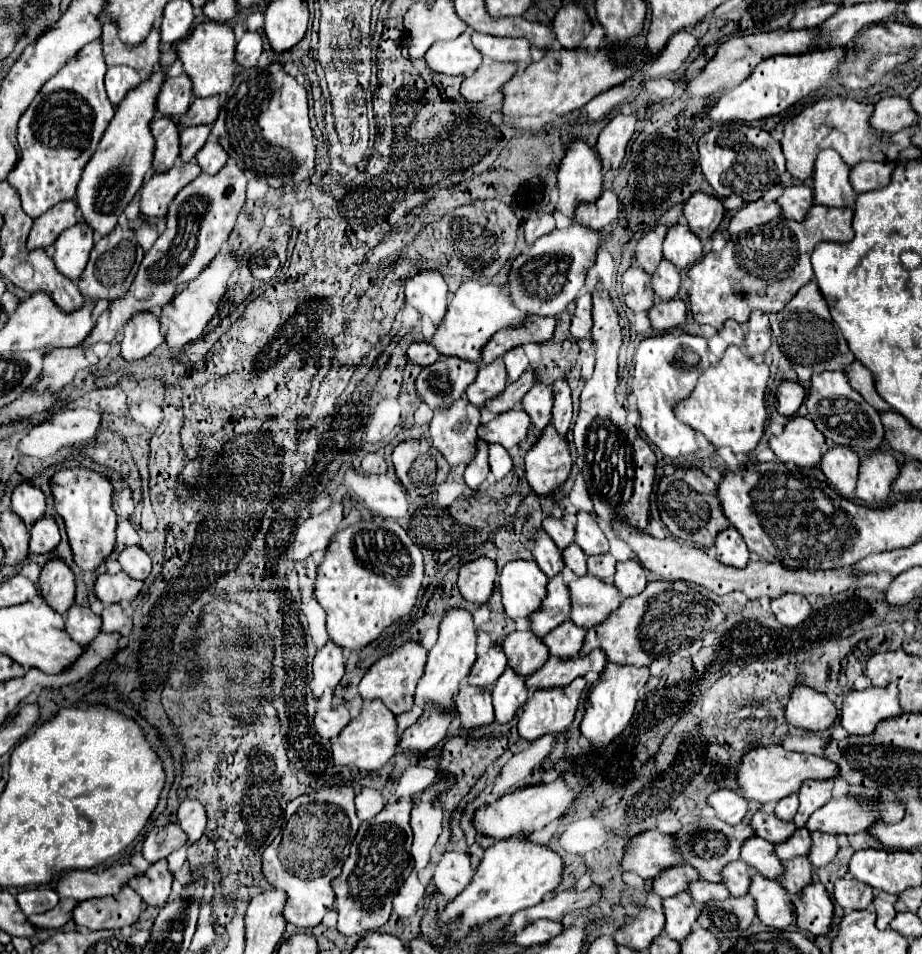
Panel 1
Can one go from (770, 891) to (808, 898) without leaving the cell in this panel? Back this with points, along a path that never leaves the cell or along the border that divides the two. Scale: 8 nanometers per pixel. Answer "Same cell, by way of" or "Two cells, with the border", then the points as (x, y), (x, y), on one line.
Two cells, with the border (791, 895), (793, 909), (796, 913), (795, 925)

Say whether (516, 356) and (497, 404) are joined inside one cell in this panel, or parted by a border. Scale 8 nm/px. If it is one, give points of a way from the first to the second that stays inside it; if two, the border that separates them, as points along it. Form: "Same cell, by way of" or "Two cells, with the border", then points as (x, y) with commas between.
Two cells, with the border (509, 382), (515, 382), (518, 378), (521, 378), (522, 374), (529, 367), (531, 367)

